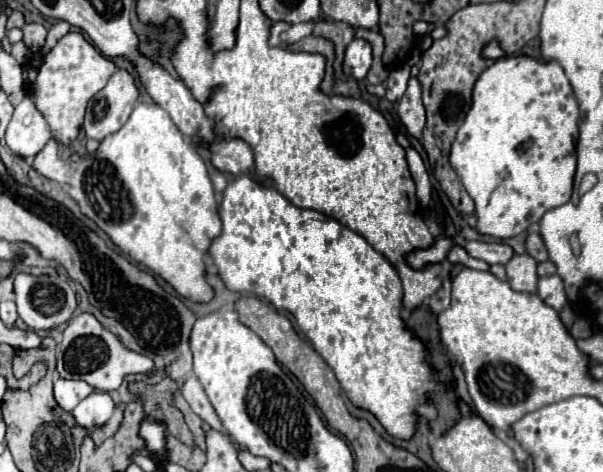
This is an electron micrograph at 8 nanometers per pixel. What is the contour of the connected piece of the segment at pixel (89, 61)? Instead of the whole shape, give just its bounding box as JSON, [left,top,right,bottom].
[27,32,115,144]

